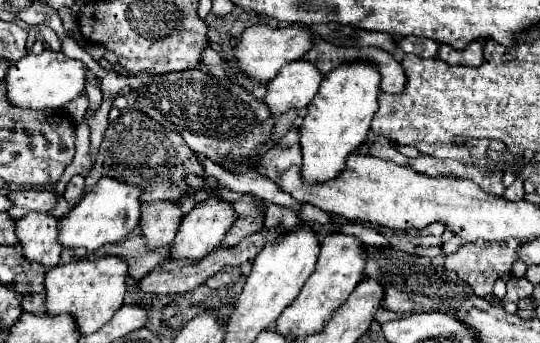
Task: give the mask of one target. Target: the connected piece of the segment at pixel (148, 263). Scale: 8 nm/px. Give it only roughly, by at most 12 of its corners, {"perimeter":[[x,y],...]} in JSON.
{"perimeter":[[143,237],[105,245],[89,259],[115,255],[129,263],[129,277],[171,259],[169,247],[147,251]]}

